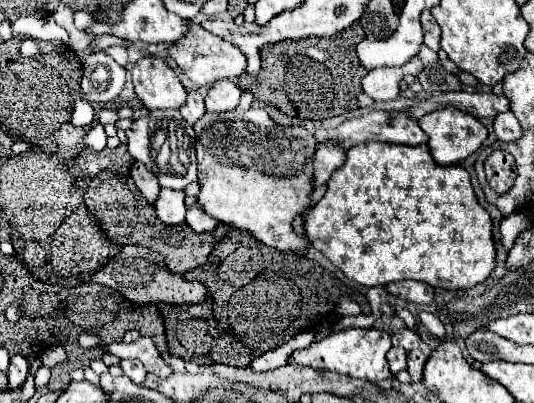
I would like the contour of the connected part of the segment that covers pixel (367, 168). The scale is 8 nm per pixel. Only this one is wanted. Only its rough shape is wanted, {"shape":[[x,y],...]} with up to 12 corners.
{"shape":[[427,145],[347,151],[305,215],[365,287],[467,289],[493,219]]}

